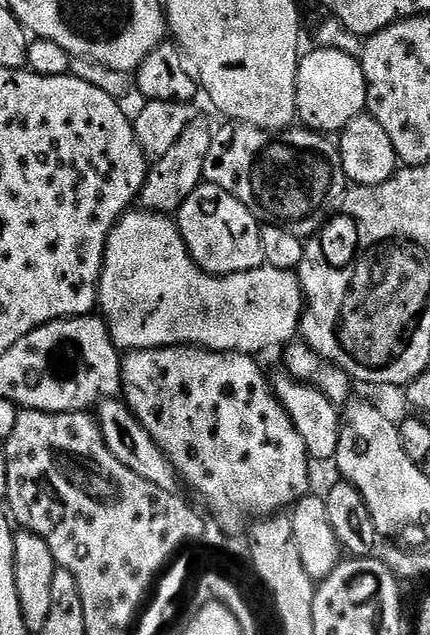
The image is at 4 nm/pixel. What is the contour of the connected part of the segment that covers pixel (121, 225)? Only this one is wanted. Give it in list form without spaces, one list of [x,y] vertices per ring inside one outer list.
[[[133,212],[113,226],[99,286],[99,309],[118,349],[187,345],[214,353],[262,355],[298,336],[307,302],[294,270],[262,267],[215,277],[194,263],[176,220],[163,213]]]

